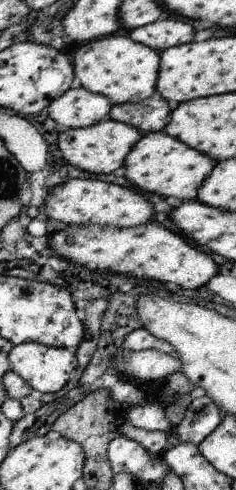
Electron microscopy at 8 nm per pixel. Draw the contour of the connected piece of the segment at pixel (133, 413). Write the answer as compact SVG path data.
M149 401L145 405L131 407L126 413L125 422L146 430L157 430L168 433L167 447L179 445L178 435L172 419L166 416L166 410L161 403Z

